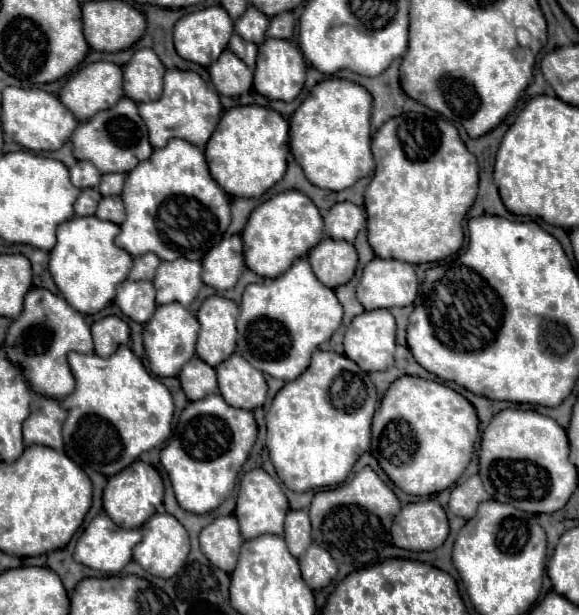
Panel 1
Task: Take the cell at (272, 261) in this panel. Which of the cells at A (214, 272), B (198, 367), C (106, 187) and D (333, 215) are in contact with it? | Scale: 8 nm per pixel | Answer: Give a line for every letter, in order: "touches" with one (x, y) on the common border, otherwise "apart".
A: touches (243, 251)
B: apart
C: apart
D: touches (323, 225)

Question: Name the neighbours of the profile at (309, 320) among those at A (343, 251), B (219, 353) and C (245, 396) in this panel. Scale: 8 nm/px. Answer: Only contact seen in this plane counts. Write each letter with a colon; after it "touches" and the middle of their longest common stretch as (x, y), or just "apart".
A: touches (316, 276)
B: touches (236, 328)
C: touches (251, 364)

